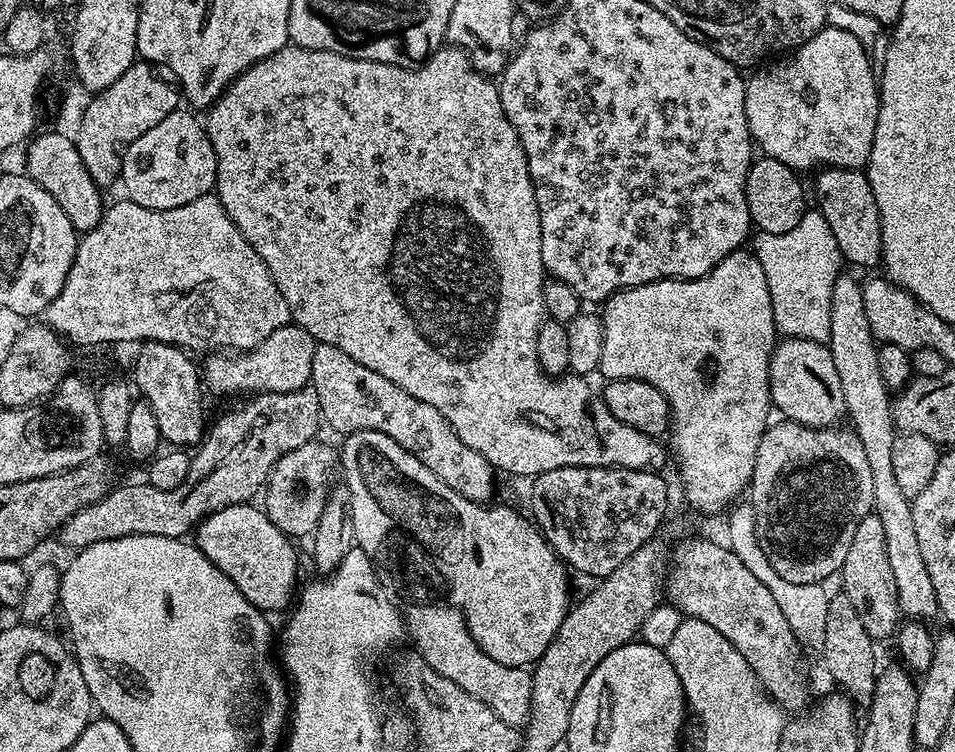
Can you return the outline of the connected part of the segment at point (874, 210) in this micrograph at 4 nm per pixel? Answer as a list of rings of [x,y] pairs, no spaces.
[[[821,167],[816,176],[816,204],[815,207],[826,218],[830,231],[834,233],[834,242],[838,242],[838,250],[845,261],[857,264],[860,268],[872,268],[881,263],[880,255],[880,215],[878,206],[874,202],[874,194],[868,185],[867,175],[855,168]]]

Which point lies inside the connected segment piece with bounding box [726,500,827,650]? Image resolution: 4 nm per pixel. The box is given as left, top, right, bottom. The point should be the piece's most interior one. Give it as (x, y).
(802, 604)

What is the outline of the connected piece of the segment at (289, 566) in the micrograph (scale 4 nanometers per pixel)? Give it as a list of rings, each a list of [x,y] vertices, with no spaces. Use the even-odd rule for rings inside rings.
[[[252,502],[235,504],[210,513],[201,524],[196,525],[194,543],[202,550],[202,554],[206,554],[206,558],[210,558],[210,562],[214,562],[214,566],[218,566],[218,570],[222,570],[222,574],[226,574],[226,578],[230,578],[230,582],[234,582],[234,586],[238,586],[238,590],[242,590],[244,597],[254,607],[265,614],[273,614],[272,612],[282,611],[288,603],[293,603],[292,591],[296,588],[296,548],[289,536],[278,530],[274,522],[270,522],[263,507],[256,505],[255,508],[254,505]]]

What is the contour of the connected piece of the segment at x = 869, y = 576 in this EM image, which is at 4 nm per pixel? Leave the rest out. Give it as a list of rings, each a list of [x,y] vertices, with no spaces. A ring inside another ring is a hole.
[[[869,514],[858,522],[850,550],[846,550],[846,562],[842,569],[842,591],[849,596],[851,605],[858,612],[866,633],[881,642],[897,631],[902,620],[898,606],[898,586],[894,586],[894,573],[890,571],[890,557],[886,555],[886,534],[882,534],[882,518]]]

